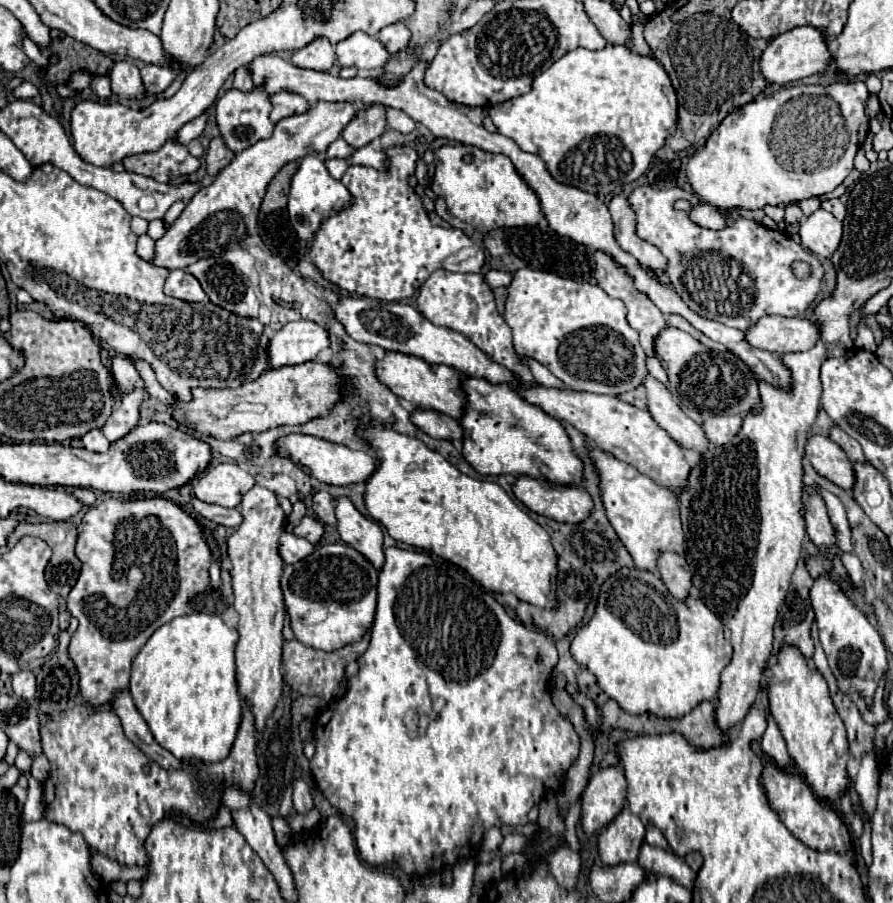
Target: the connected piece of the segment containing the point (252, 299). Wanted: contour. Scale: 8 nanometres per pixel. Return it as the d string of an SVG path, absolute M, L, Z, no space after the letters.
M220 258L198 260L198 264L190 264L188 272L198 278L204 292L214 304L230 312L238 312L238 316L258 318L260 302L254 294L252 284L228 262Z

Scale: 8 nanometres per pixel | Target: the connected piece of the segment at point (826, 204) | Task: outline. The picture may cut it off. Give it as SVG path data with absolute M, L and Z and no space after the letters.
M838 198L824 200L824 202L822 202L822 208L824 208L824 210L828 210L828 212L832 212L838 220L842 220L842 218L846 216L846 206L844 206Z

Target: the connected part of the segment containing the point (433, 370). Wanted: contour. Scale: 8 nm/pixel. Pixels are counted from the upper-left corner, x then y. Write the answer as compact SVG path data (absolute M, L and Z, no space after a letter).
M388 352L382 360L378 360L378 380L386 384L396 396L412 402L418 408L424 410L436 410L442 412L450 418L462 418L464 406L466 406L466 396L462 396L462 380L464 376L444 364L428 364L422 358L416 356L406 356L400 352Z

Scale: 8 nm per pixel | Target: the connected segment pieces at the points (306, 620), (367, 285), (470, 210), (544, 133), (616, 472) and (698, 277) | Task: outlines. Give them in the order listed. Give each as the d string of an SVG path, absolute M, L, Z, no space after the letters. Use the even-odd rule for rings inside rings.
M348 544L320 546L304 560L284 566L282 592L296 640L324 652L358 642L374 624L376 584L376 568Z
M394 146L386 154L390 160L382 172L358 164L346 170L342 184L354 196L354 204L322 224L308 250L320 274L350 294L400 302L412 298L434 270L480 272L484 252L462 230L432 226L420 198L406 184L406 176L414 174L416 150Z
M440 146L434 150L436 174L432 180L432 192L444 198L450 212L462 222L474 226L478 232L490 232L496 228L536 226L542 218L542 206L536 192L516 172L514 164L504 154L492 154L476 146ZM472 154L472 162L464 162L464 156Z
M608 44L606 48L594 50L594 52L592 50L586 50L586 48L576 48L576 50L568 52L566 56L562 56L560 60L556 60L546 72L542 72L534 80L532 90L528 94L522 94L522 96L514 98L514 100L508 100L508 102L502 102L502 104L492 106L490 108L490 118L496 124L498 132L504 134L504 136L510 136L524 152L534 152L534 154L542 156L542 160L546 160L546 166L550 168L550 174L556 180L562 180L562 184L574 184L576 188L582 188L584 192L590 192L590 194L614 194L624 184L630 184L630 182L638 180L648 170L654 154L664 146L664 140L670 134L676 132L678 98L676 98L676 90L672 88L672 82L670 82L666 70L664 70L664 66L656 58L636 54L630 48L626 48L626 46L612 46L612 44Z
M590 448L590 456L598 468L602 478L602 502L606 508L606 516L614 530L618 532L620 540L626 544L626 550L634 558L636 568L640 570L656 570L656 560L662 552L676 552L682 554L684 550L684 530L680 522L680 508L678 496L668 488L658 486L648 476L640 474L634 466L608 456L600 448Z
M638 186L632 192L630 204L638 216L638 236L656 248L668 258L666 274L676 290L676 294L684 300L684 304L694 310L698 316L722 322L726 326L738 328L738 330L748 330L754 326L762 316L766 314L780 314L780 316L800 316L808 310L808 306L816 300L820 282L822 282L822 264L820 260L810 252L804 250L798 242L788 238L780 230L770 230L762 224L756 224L754 220L746 220L742 216L736 216L734 222L726 224L722 230L708 230L690 220L688 212L678 212L672 208L676 200L690 200L692 204L698 202L696 194L684 188L670 188L670 190L654 190L650 186ZM794 260L806 260L812 264L812 276L808 280L798 280L794 278L790 264Z

